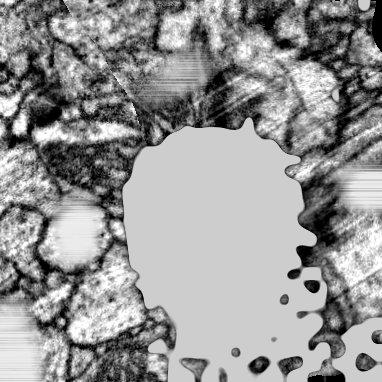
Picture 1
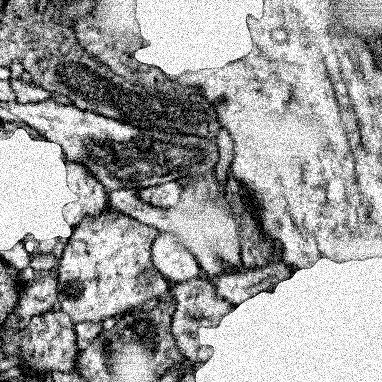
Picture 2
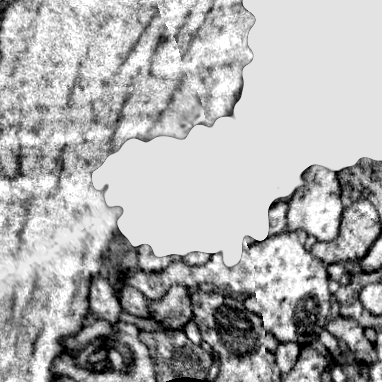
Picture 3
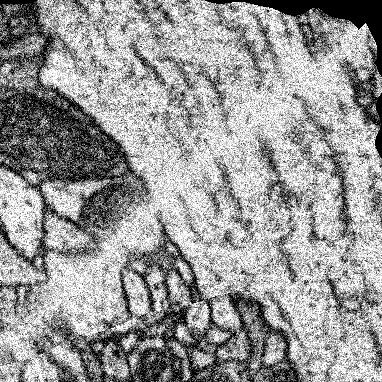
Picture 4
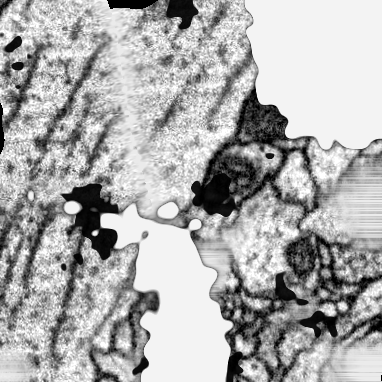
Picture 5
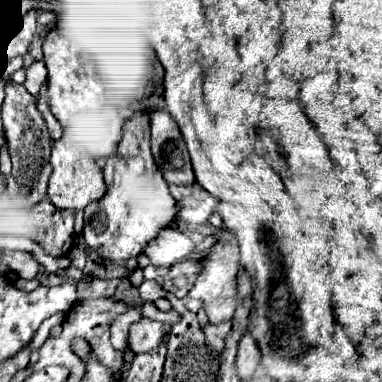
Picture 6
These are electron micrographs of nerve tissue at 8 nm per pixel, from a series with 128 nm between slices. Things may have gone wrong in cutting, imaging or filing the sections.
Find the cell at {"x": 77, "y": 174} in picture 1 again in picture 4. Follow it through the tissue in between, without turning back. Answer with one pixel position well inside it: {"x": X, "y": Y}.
{"x": 104, "y": 206}

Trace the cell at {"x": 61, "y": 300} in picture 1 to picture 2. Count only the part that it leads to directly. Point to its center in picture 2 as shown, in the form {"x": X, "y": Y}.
{"x": 38, "y": 297}

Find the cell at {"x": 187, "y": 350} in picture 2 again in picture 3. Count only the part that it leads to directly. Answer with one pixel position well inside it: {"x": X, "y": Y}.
{"x": 173, "y": 312}

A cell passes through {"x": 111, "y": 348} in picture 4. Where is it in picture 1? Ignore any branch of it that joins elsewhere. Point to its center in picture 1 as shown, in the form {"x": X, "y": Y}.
{"x": 81, "y": 357}

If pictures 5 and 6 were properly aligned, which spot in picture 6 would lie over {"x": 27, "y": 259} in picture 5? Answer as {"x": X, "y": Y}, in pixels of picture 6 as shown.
{"x": 362, "y": 261}

